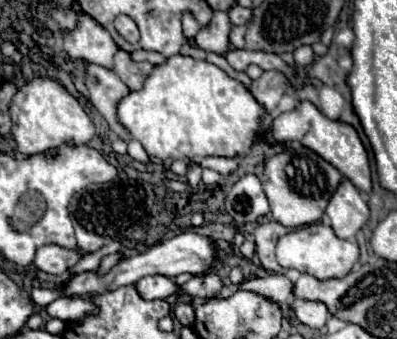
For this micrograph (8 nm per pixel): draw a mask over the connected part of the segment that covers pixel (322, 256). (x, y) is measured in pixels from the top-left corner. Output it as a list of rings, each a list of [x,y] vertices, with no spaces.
[[[322,223],[304,225],[296,231],[290,231],[282,235],[276,243],[276,259],[284,269],[298,269],[302,273],[308,273],[316,279],[332,279],[332,277],[344,277],[350,273],[354,263],[358,261],[358,243],[338,239],[332,231],[332,227]]]

